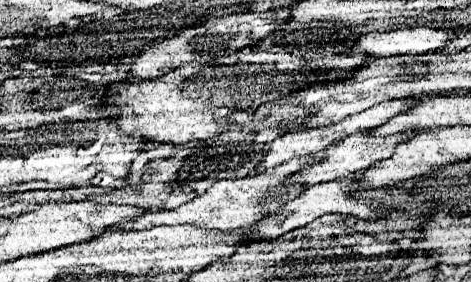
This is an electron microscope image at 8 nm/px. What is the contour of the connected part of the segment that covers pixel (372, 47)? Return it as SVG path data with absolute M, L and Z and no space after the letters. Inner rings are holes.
M426 26L398 28L394 32L362 34L352 50L362 50L372 56L400 56L400 54L426 54L446 48L454 30L432 30Z

